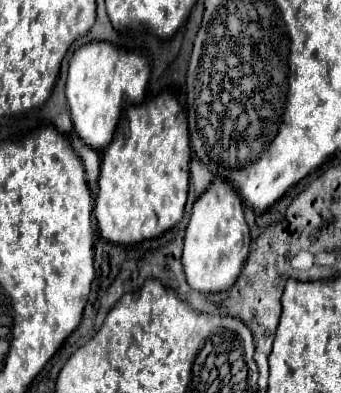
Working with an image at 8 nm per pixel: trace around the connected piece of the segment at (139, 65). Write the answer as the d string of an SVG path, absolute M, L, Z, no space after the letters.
M91 41L77 49L69 59L67 103L75 133L93 149L105 149L115 133L115 123L129 103L141 103L146 98L147 81L151 75L151 57L143 51L125 51L109 41Z

